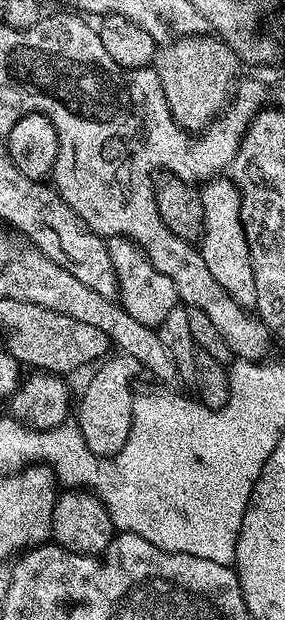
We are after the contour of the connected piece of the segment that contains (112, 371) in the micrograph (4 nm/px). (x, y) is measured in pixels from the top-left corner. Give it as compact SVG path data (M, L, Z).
M119 353L107 357L94 371L76 408L76 419L81 433L91 452L99 457L111 457L123 448L131 432L134 420L134 398L136 388L132 384L144 369L140 362L131 355Z

